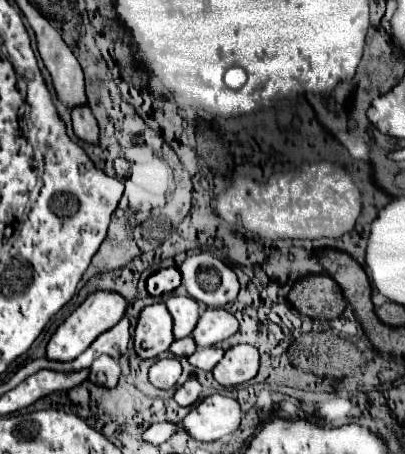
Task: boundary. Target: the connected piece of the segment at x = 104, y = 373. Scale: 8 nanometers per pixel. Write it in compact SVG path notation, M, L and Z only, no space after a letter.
M99 356L89 368L89 380L105 388L113 388L119 380L119 374L121 374L121 368L111 356Z

